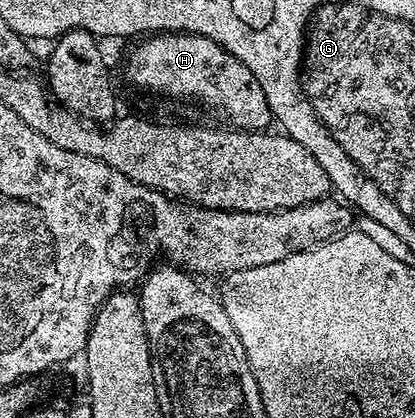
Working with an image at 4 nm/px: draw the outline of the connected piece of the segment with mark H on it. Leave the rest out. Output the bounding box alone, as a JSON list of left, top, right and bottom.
[127,33,272,131]

